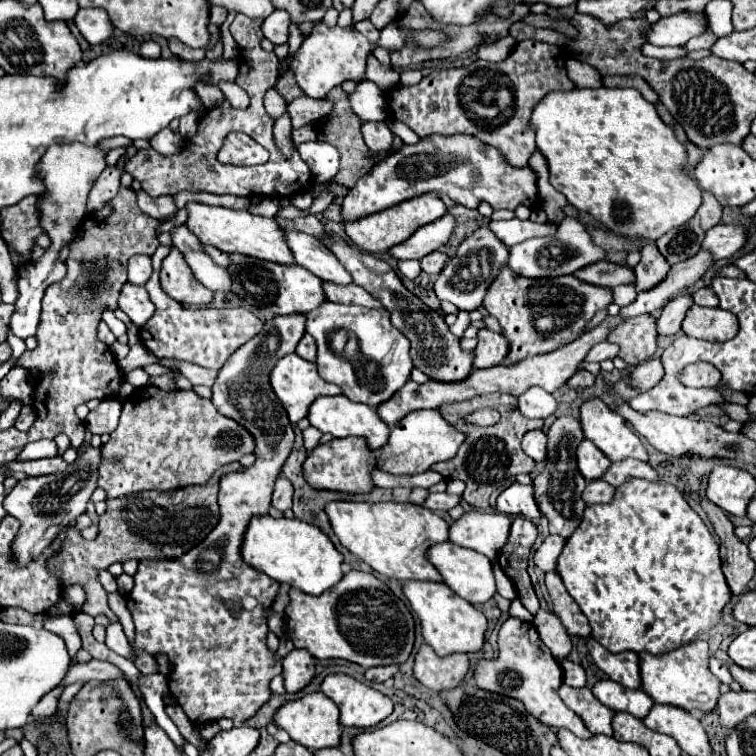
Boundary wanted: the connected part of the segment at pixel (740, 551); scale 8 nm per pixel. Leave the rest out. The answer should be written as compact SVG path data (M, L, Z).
M701 500L701 506L705 508L709 520L713 522L717 536L721 538L721 562L723 562L723 574L727 578L727 584L731 592L739 596L747 590L747 584L755 572L755 564L747 554L749 550L745 542L735 536L735 526L729 522L723 510L713 506L707 500Z

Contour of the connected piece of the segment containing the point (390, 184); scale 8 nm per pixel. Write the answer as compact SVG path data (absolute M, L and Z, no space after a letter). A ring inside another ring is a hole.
M427 136L413 146L405 144L395 154L389 154L385 160L377 162L367 176L357 180L343 200L341 224L355 222L363 216L429 192L435 196L445 194L467 208L477 208L477 204L485 200L493 206L493 210L515 210L519 204L533 208L537 200L535 174L529 166L519 170L505 168L505 164L501 164L501 156L497 156L493 148L485 148L481 140L473 140L471 136Z

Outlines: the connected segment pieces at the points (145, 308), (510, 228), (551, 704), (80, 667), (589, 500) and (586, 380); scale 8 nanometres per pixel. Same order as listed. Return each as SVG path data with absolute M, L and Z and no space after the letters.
M125 282L119 294L119 308L137 324L143 326L155 312L153 302L149 300L149 294L143 286L135 286Z
M519 218L491 222L489 228L507 246L515 246L517 242L525 242L527 238L535 238L535 236L553 236L553 232L557 232L557 224L553 224L553 222L539 224L539 222L531 222L531 220L519 220Z
M507 618L499 630L499 654L497 658L481 658L475 664L475 684L483 690L505 694L509 698L517 698L525 704L527 712L533 714L539 722L551 728L567 728L579 738L589 738L591 732L583 724L583 720L571 712L565 702L557 696L557 688L561 680L561 668L557 668L557 660L551 656L551 650L541 642L537 630L529 622L521 622L517 618Z
M89 660L89 662L71 662L65 678L61 680L61 688L75 684L75 682L89 682L89 680L115 680L117 676L125 676L117 666L101 660Z
M587 480L587 486L581 494L581 498L585 500L585 504L605 504L611 500L615 488L611 484L607 484L605 480Z
M577 370L571 378L569 378L569 386L571 388L587 388L587 386L591 386L595 382L595 376L591 374L591 372L587 372L587 370Z

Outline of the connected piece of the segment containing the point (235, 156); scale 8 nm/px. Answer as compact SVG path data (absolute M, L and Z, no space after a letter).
M231 132L225 138L223 148L217 152L217 160L221 164L253 166L253 164L265 164L269 160L269 152L263 146L259 146L251 136L243 132Z

